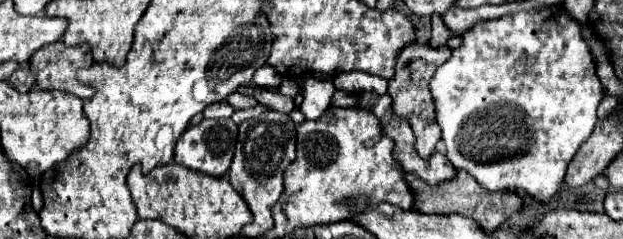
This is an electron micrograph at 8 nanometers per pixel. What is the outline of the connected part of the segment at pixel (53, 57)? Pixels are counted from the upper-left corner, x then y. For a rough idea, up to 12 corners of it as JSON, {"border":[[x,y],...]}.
{"border":[[45,45],[31,57],[41,89],[83,101],[95,89],[75,79],[89,67],[91,47]]}

